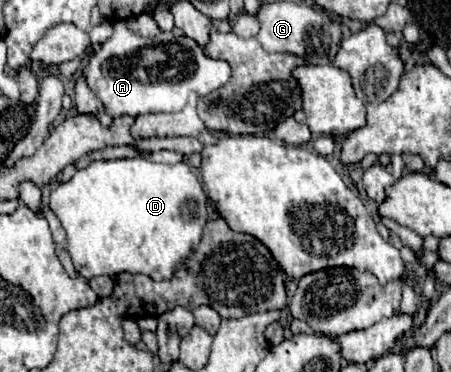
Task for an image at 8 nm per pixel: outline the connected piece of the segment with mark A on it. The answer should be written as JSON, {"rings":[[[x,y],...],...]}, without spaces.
{"rings":[[[123,20],[115,22],[115,32],[113,36],[103,42],[101,50],[93,54],[93,58],[89,58],[89,62],[83,68],[83,74],[87,78],[89,88],[101,98],[101,102],[105,104],[109,116],[141,116],[141,114],[157,114],[157,112],[179,112],[189,98],[189,92],[195,90],[197,96],[207,96],[211,92],[215,92],[217,88],[221,88],[223,84],[227,84],[227,80],[231,78],[231,66],[225,60],[213,60],[209,56],[203,54],[201,46],[195,44],[195,40],[187,38],[187,36],[179,36],[173,38],[171,32],[161,32],[159,36],[153,38],[141,38],[137,34],[133,34]]]}

